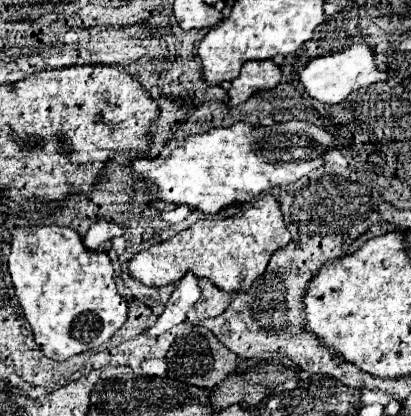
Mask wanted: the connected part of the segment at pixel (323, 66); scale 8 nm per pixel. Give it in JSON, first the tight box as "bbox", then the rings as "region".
{"bbox":[300,44,388,104],"region":[[[354,44],[340,54],[330,54],[330,56],[316,58],[300,72],[300,82],[306,90],[306,94],[310,98],[322,102],[322,104],[346,102],[352,92],[358,92],[360,88],[366,88],[374,82],[384,82],[386,78],[388,78],[386,72],[376,70],[372,48],[368,48],[366,44]]]}

